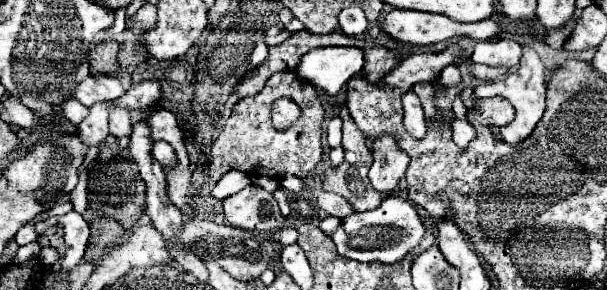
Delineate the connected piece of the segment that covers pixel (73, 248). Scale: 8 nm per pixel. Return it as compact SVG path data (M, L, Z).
M66 213L62 216L50 216L45 221L35 223L34 228L38 234L44 233L49 227L55 224L62 224L64 227L64 245L66 245L66 255L62 259L62 269L68 273L72 271L84 257L84 249L86 249L86 243L88 243L88 223L84 221L84 217L80 213Z

